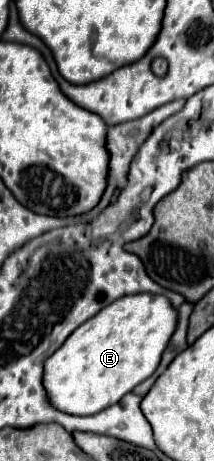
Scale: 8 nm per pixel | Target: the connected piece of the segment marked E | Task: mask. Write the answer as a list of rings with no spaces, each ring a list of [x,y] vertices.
[[[127,295],[111,305],[103,307],[95,317],[87,319],[83,325],[79,325],[67,341],[53,353],[49,359],[45,359],[43,369],[43,389],[47,393],[47,401],[57,411],[69,413],[69,415],[95,415],[103,411],[105,407],[117,403],[125,393],[129,393],[135,385],[151,377],[161,361],[161,353],[167,347],[173,329],[177,325],[177,311],[171,307],[169,299],[163,295]]]

